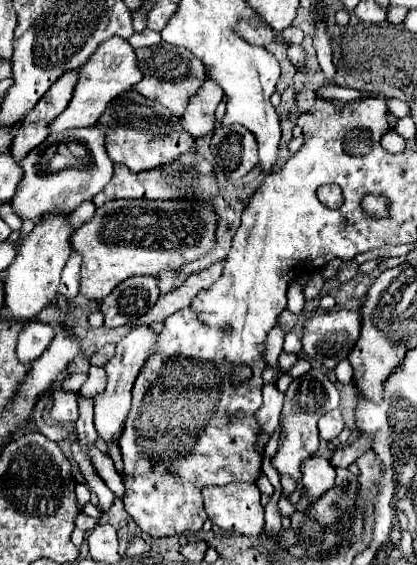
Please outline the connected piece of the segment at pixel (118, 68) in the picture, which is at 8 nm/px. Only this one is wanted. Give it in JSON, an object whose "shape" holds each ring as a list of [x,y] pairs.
{"shape":[[[118,36],[106,40],[106,44],[102,44],[102,48],[98,48],[98,52],[94,52],[94,56],[90,56],[90,60],[82,66],[82,76],[74,88],[74,96],[68,108],[48,124],[50,134],[60,134],[72,128],[94,126],[98,116],[106,110],[106,104],[110,104],[110,100],[118,96],[118,92],[132,90],[138,80],[142,80],[142,72],[136,66],[134,48]]]}

